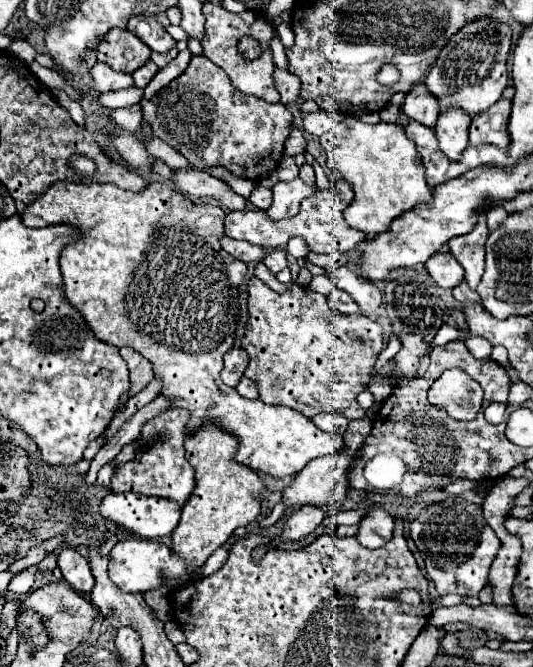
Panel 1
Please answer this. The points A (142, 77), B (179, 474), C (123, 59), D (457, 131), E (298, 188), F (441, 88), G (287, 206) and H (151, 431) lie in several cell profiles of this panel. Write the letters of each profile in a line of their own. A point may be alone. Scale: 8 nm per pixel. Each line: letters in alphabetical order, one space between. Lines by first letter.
A
B H
C
D
E G
F

